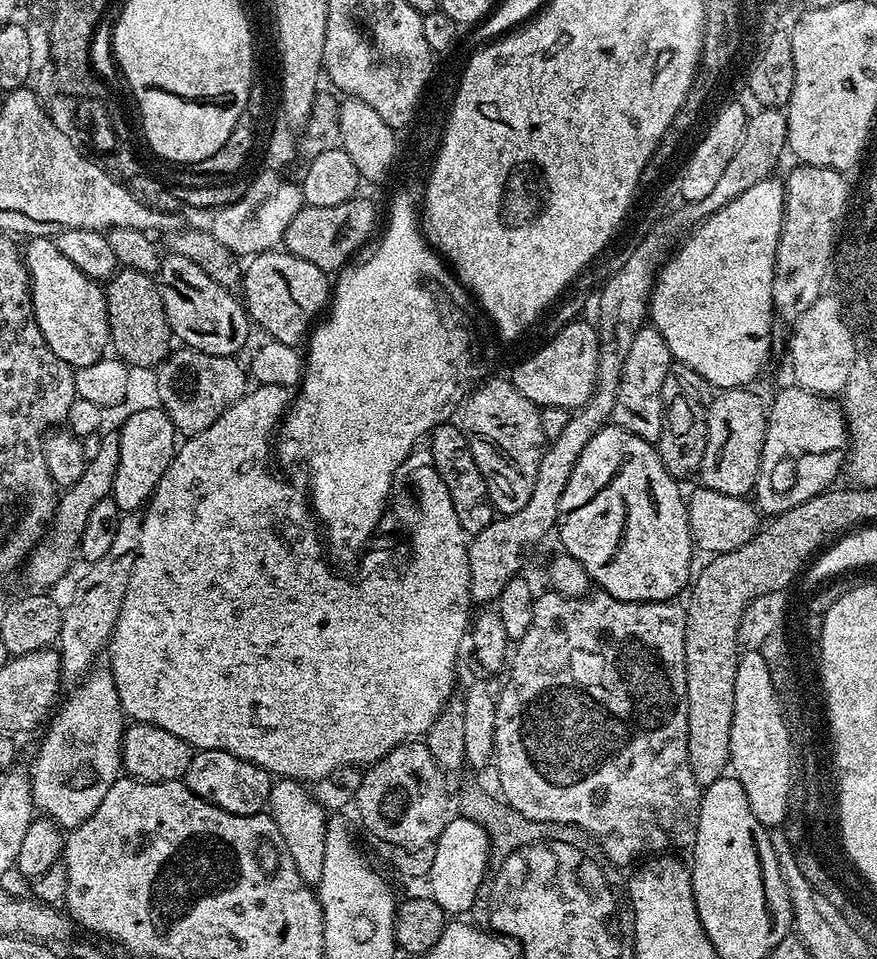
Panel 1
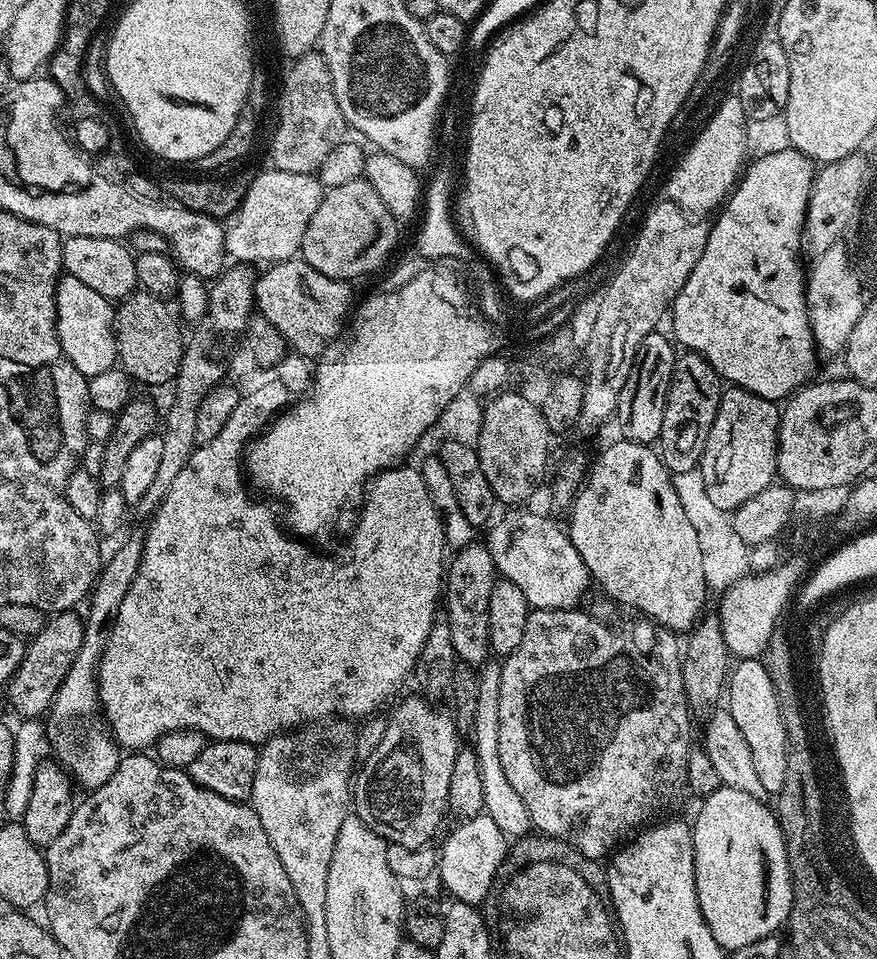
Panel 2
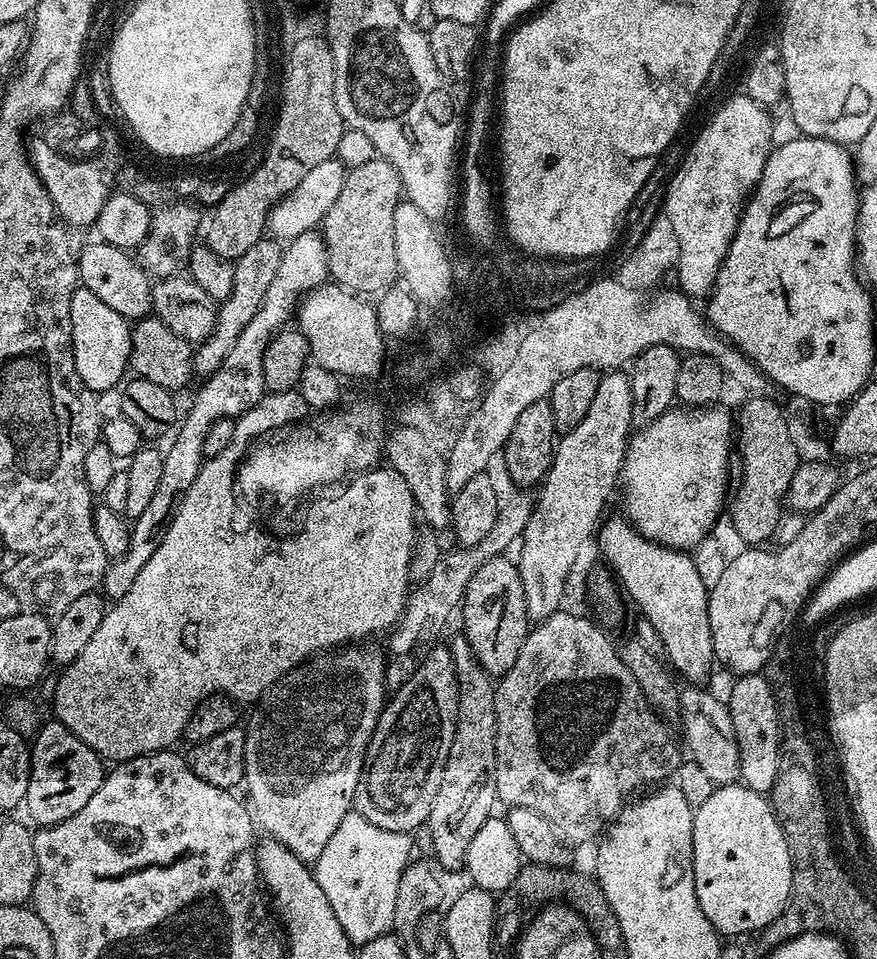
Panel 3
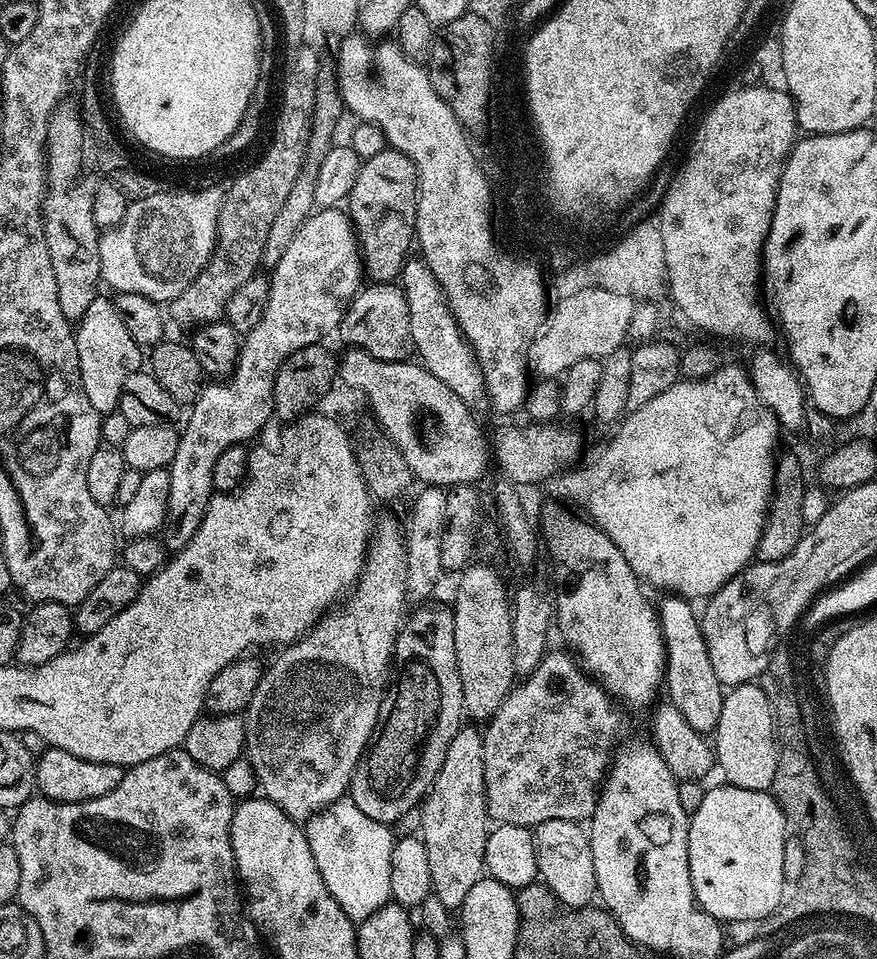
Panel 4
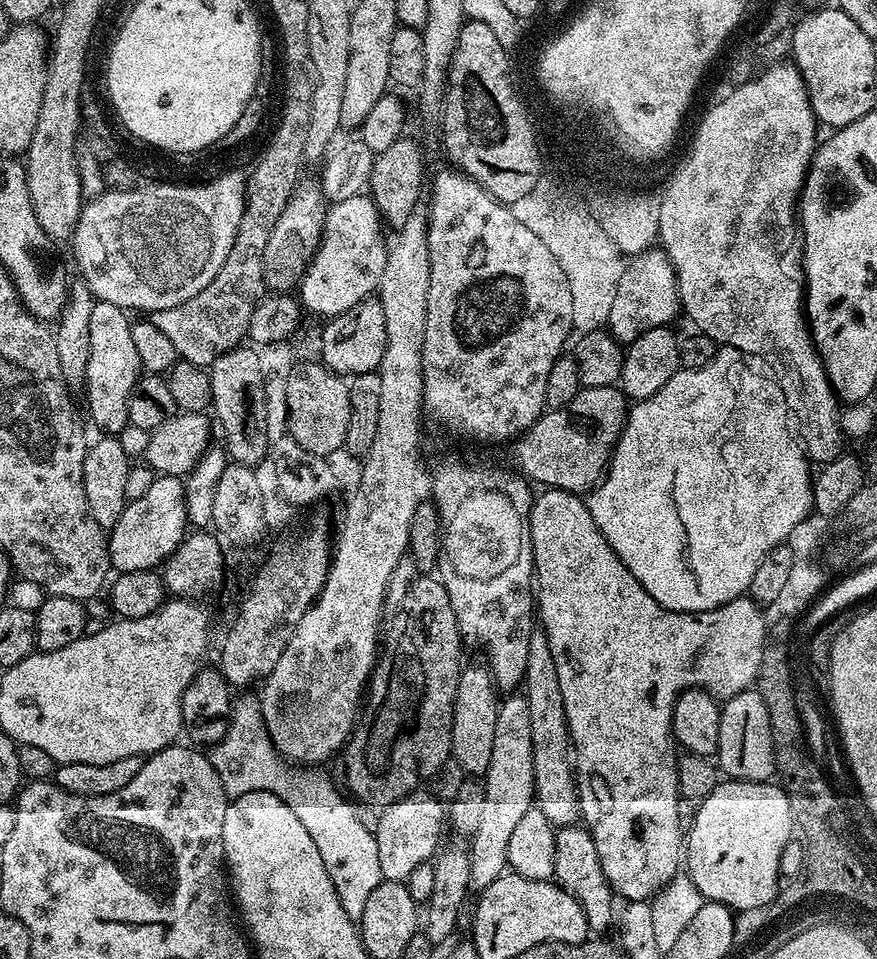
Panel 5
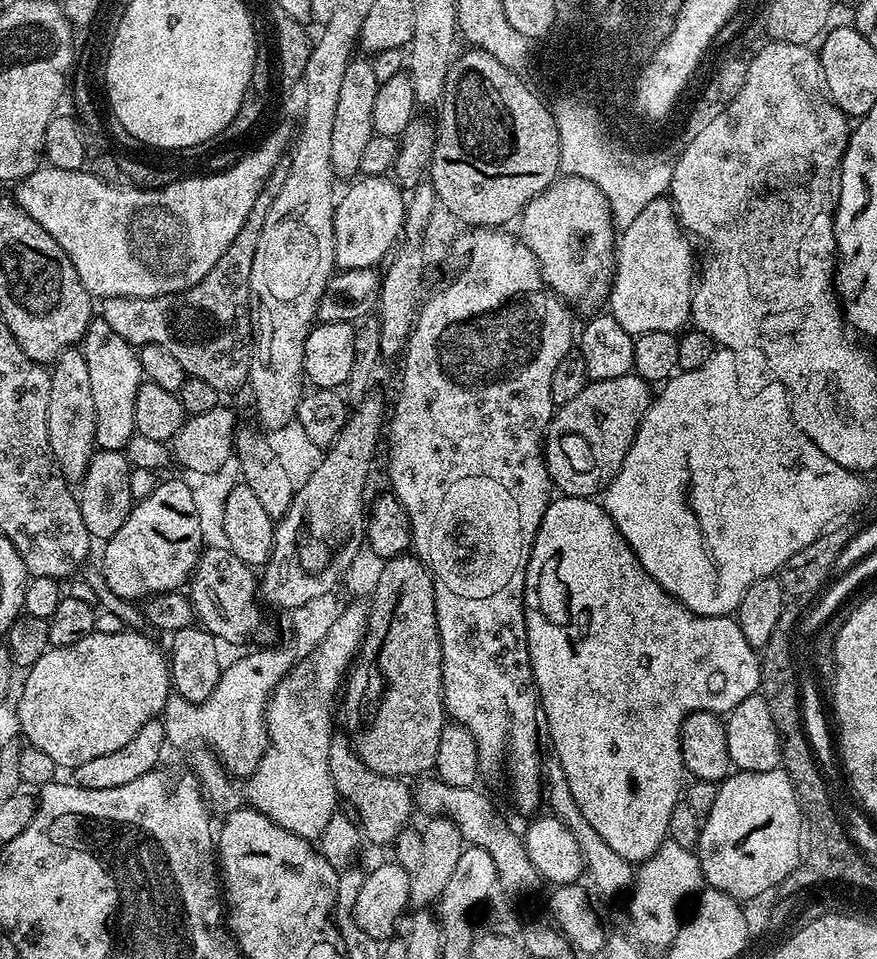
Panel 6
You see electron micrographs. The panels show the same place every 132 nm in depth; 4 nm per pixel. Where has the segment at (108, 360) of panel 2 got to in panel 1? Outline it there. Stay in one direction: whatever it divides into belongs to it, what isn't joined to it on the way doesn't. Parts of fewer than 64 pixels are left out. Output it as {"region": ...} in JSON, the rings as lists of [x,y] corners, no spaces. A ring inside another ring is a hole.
{"region":[[[33,236],[27,243],[23,245],[22,255],[32,280],[32,306],[36,309],[38,330],[42,330],[46,346],[73,370],[105,359],[110,341],[104,288],[82,274],[74,262],[69,262],[62,250],[58,250],[55,239]]]}

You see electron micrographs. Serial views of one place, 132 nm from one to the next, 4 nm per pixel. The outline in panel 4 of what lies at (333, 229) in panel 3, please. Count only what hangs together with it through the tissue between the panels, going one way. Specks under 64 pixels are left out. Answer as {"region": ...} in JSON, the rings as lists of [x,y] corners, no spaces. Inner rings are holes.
{"region":[[[389,146],[382,154],[363,161],[348,195],[346,211],[360,241],[365,277],[372,282],[395,281],[416,235],[416,167],[411,158]]]}

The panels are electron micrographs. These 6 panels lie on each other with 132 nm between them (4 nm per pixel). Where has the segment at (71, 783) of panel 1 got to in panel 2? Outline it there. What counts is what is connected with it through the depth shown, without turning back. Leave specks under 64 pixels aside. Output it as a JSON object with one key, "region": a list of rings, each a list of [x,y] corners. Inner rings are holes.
{"region":[[[139,535],[132,536],[109,560],[107,557],[103,561],[100,574],[96,577],[96,585],[92,588],[90,599],[87,601],[87,604],[89,603],[88,616],[86,612],[83,617],[82,646],[78,650],[74,662],[70,662],[70,670],[66,670],[66,678],[62,682],[62,686],[58,686],[58,694],[52,699],[52,707],[46,713],[47,743],[50,745],[50,752],[56,755],[53,756],[55,763],[59,764],[79,787],[81,784],[84,790],[102,786],[102,782],[106,782],[110,778],[110,774],[114,774],[114,770],[120,765],[122,759],[121,749],[118,747],[116,739],[112,737],[112,731],[108,729],[108,722],[104,719],[104,713],[100,707],[100,696],[96,692],[96,671],[100,665],[102,654],[110,642],[112,627],[118,618],[118,606],[122,606],[122,598],[126,598],[126,590],[130,590],[130,586],[138,574],[143,549],[143,539]]]}

